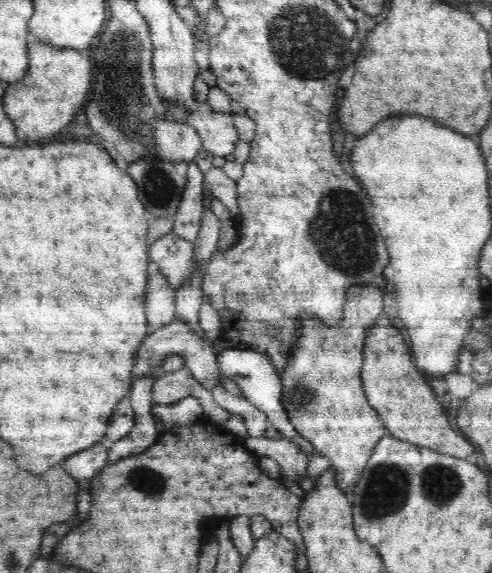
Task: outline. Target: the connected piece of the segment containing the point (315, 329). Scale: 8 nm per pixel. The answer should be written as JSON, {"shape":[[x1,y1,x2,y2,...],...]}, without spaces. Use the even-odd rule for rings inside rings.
{"shape":[[369,284,369,287,353,287,347,291,347,305,343,307,343,319,334,327,327,326,320,319,307,319,303,323,303,337,295,343,287,367,281,373,283,385,281,401,289,421,297,433,303,436,320,453,327,457,334,470,338,488,349,495,361,479,363,469,371,458,371,453,379,439,388,435,381,416,369,405,362,387,363,347,368,330,375,326,379,315,383,313,383,291]]}

